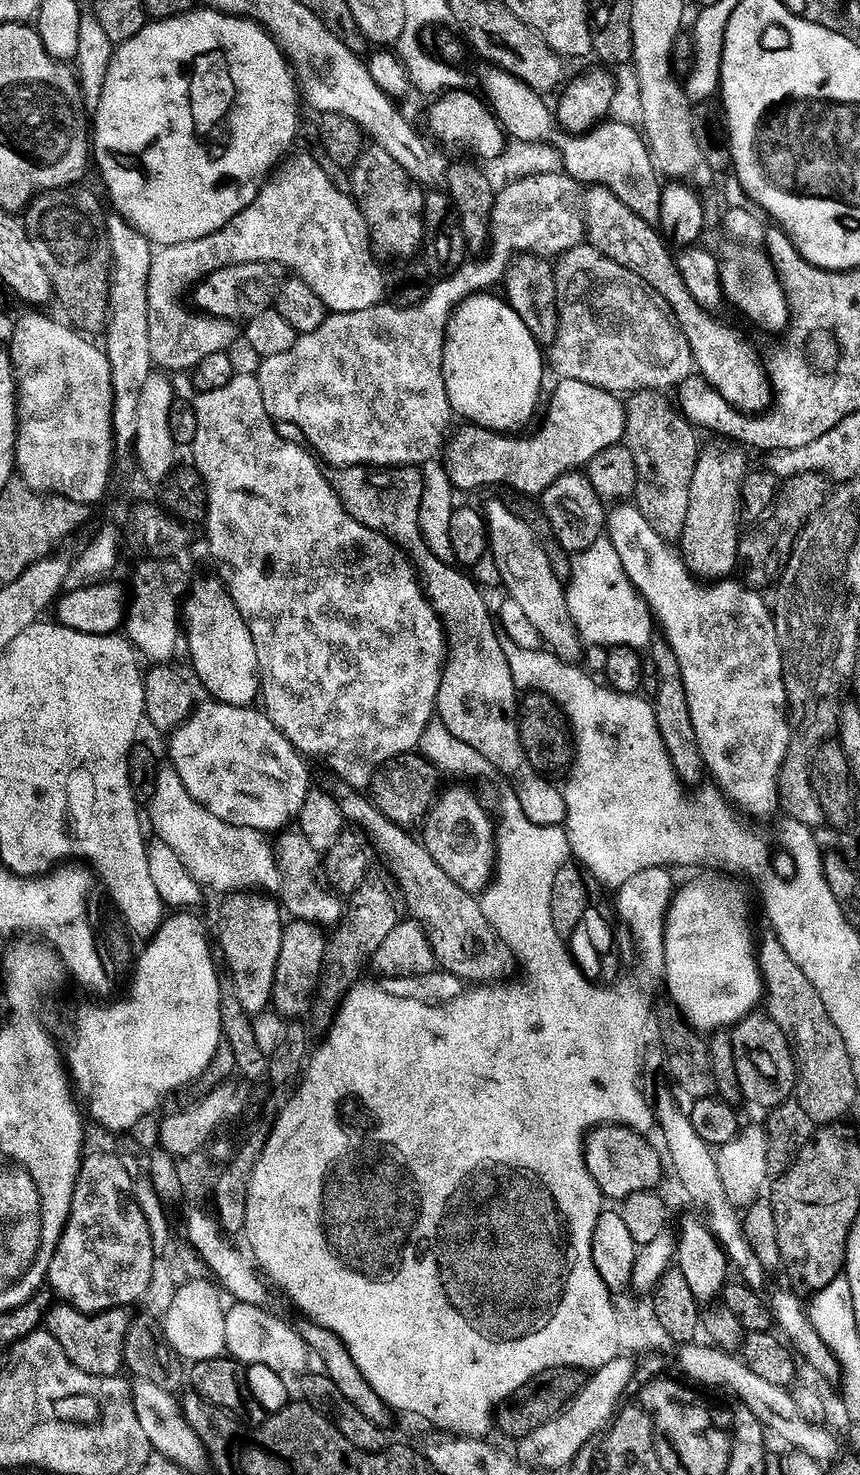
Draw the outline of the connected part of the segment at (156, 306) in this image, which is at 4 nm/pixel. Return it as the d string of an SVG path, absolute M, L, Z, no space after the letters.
M207 236L204 240L160 248L153 255L148 275L148 333L152 363L157 369L169 373L188 372L196 369L204 358L227 353L236 344L236 328L227 324L227 319L197 314L184 305L184 295L187 292L189 295L197 284L208 277L208 268L214 268L208 252L210 246L214 246L214 241Z

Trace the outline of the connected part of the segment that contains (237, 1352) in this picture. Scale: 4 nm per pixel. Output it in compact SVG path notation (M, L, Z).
M236 1302L224 1313L226 1324L225 1349L231 1359L244 1366L268 1366L270 1370L291 1378L297 1374L304 1374L308 1369L310 1349L303 1336L295 1327L291 1328L284 1320L263 1312L252 1302Z

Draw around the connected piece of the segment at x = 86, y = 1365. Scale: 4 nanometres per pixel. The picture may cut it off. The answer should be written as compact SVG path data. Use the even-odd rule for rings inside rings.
M57 1303L50 1313L52 1337L60 1343L64 1357L91 1376L120 1376L124 1368L124 1343L134 1316L128 1308L111 1308L108 1312L89 1315L77 1312L70 1304Z

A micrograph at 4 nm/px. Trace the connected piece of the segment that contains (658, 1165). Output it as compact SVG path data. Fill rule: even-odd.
M601 1126L591 1133L584 1142L584 1164L594 1182L610 1201L623 1202L637 1194L648 1194L651 1188L660 1184L666 1174L666 1164L647 1144L645 1137L632 1128L623 1126Z

